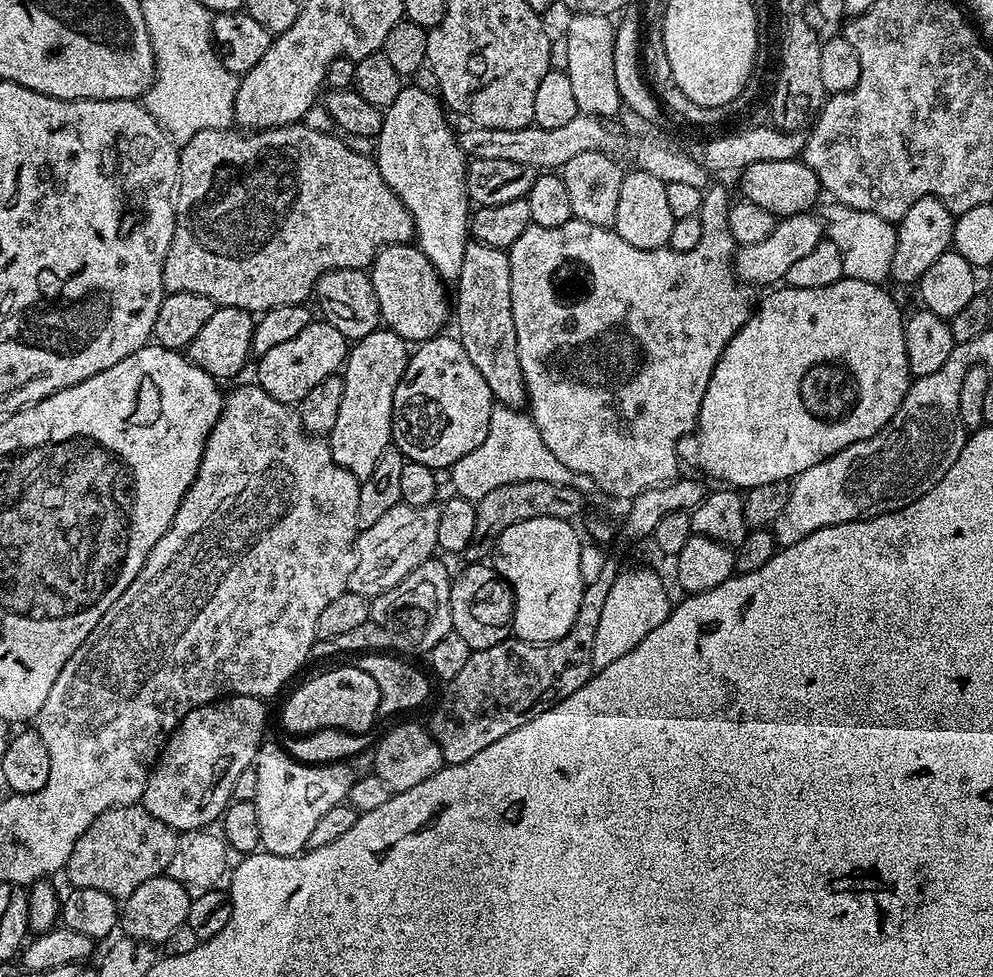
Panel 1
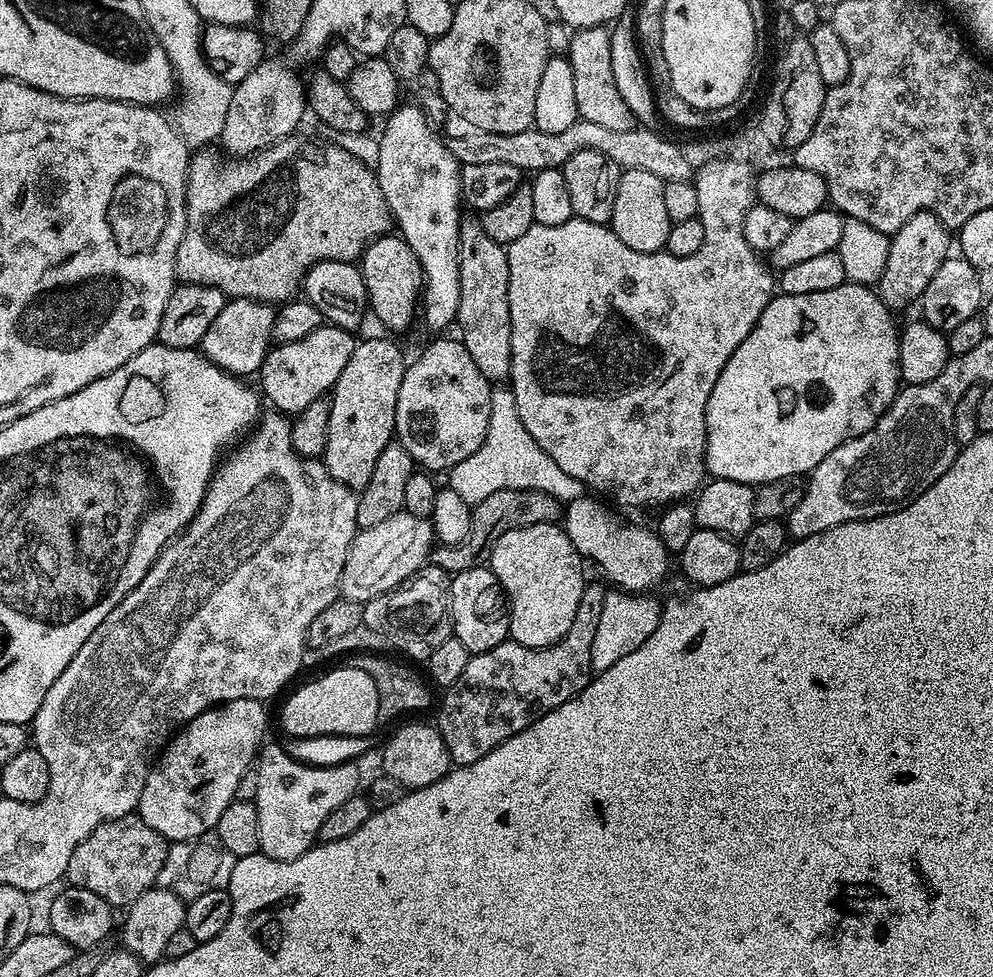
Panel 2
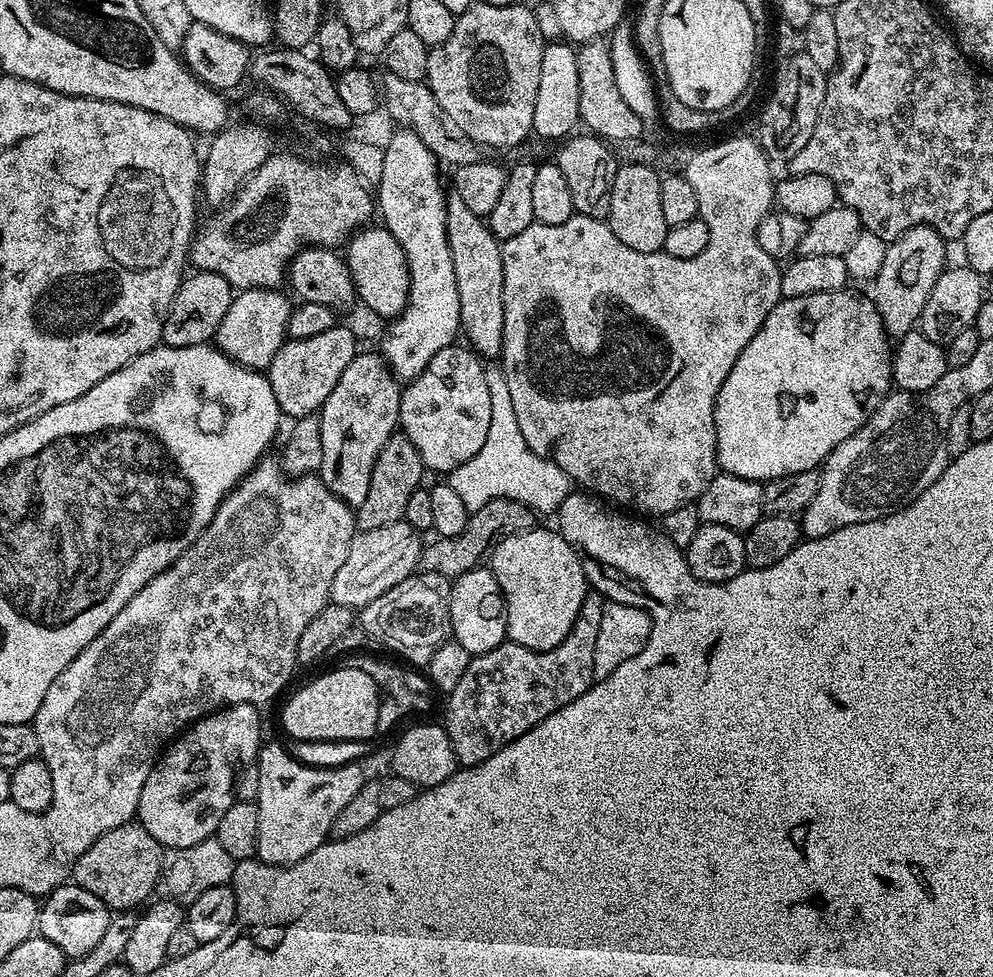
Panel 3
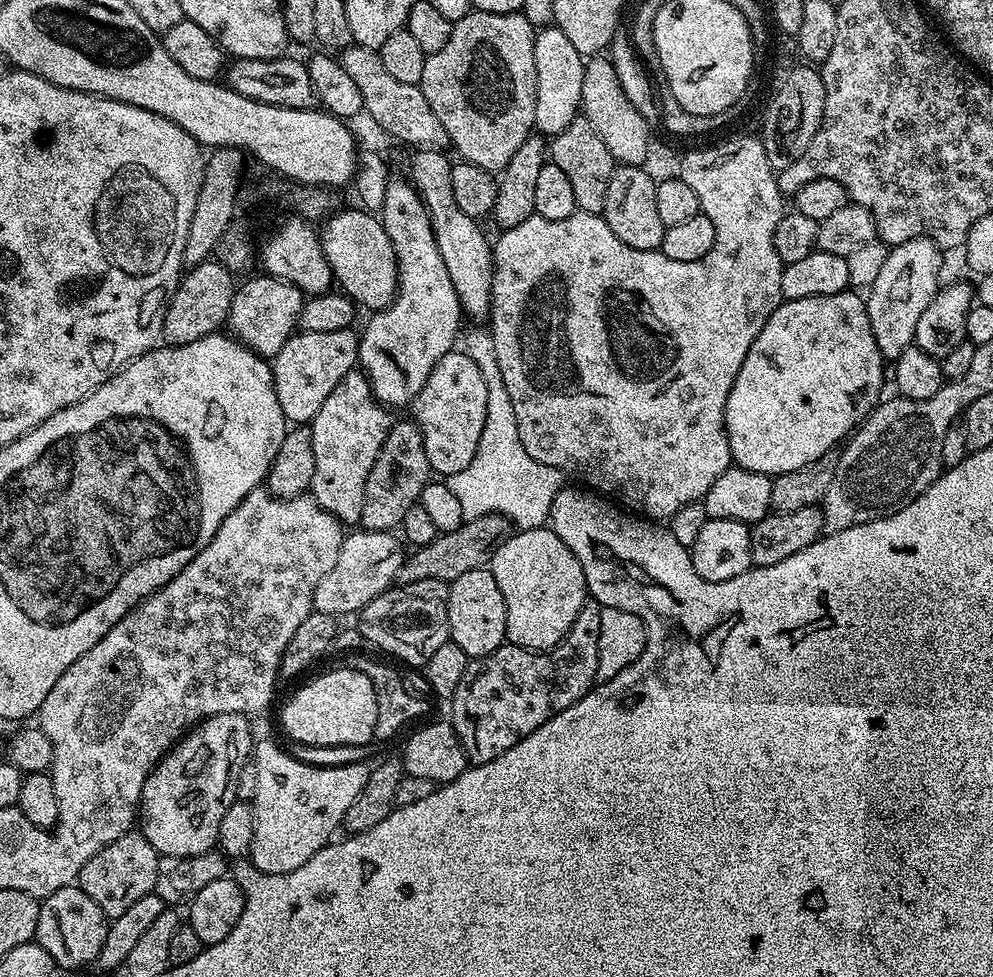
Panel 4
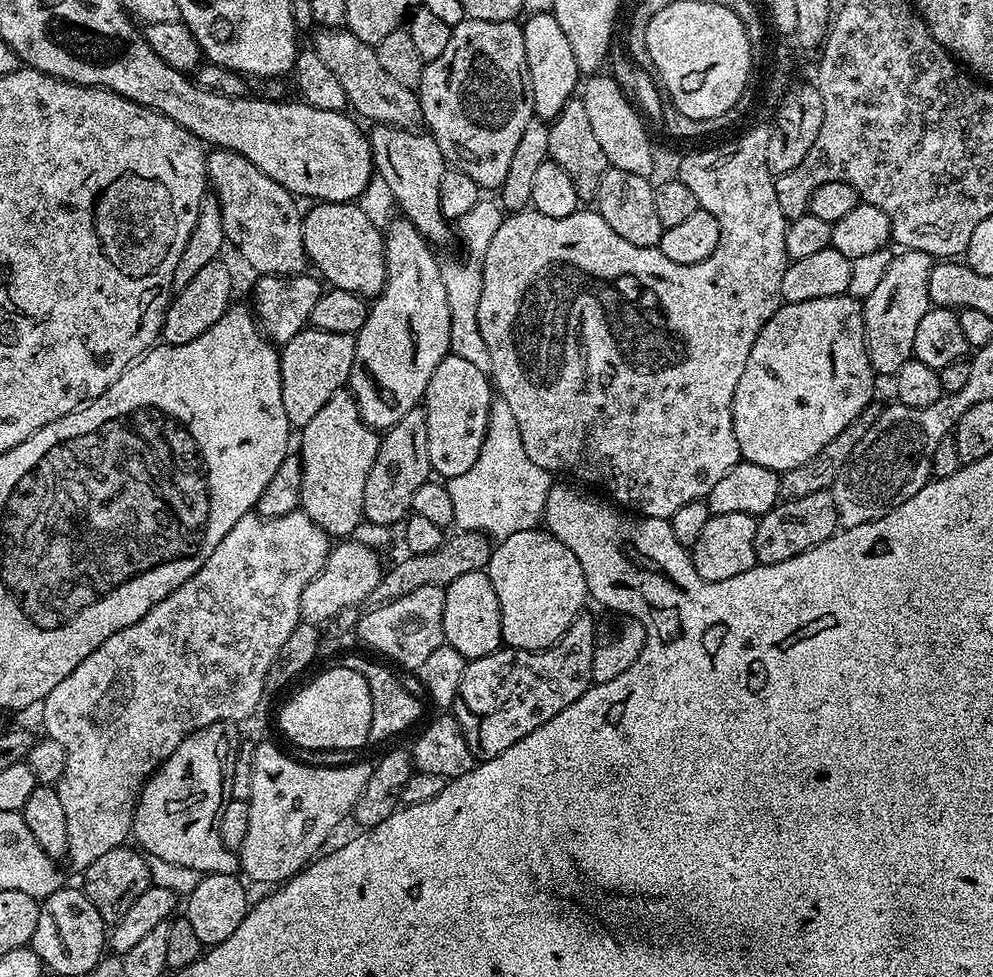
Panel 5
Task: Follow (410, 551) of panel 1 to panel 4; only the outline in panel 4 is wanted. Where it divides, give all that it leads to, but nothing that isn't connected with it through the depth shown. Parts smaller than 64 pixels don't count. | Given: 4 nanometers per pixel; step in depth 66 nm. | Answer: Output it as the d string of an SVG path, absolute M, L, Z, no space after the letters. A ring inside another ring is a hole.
M349 531L342 542L342 550L338 550L334 567L322 577L322 582L318 582L314 590L313 609L337 618L343 618L347 612L358 614L374 598L393 587L406 555L405 545L394 537L392 532Z

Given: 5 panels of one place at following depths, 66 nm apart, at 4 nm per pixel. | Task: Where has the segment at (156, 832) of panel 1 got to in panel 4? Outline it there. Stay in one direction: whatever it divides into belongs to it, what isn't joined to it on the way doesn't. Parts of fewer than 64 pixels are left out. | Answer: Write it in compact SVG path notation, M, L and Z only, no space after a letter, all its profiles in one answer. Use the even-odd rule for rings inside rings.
M129 830L122 834L110 846L98 850L86 866L82 866L78 877L78 887L81 888L104 911L105 917L115 918L130 910L134 902L143 896L151 896L156 891L156 879L158 878L158 862L160 853L150 846L150 842L139 830Z

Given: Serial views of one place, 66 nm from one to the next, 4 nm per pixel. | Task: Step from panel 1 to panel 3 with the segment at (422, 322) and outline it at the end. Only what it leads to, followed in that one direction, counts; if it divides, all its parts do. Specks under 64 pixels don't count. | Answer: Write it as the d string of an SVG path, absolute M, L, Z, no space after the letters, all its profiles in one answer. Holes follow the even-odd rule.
M365 226L352 233L346 241L346 261L350 270L350 278L354 282L356 299L365 304L376 316L395 318L403 312L408 301L410 290L410 274L408 259L398 246L394 234L383 226Z

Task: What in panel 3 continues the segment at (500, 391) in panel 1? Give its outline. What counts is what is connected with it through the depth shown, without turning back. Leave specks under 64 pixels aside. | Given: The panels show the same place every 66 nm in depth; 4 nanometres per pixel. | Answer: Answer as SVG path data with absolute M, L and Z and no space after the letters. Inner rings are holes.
M455 190L446 196L446 234L450 242L450 254L454 258L454 278L458 282L458 306L460 307L460 330L463 339L473 352L484 358L499 357L502 350L502 258L501 241L488 229L485 217L474 214L458 198Z

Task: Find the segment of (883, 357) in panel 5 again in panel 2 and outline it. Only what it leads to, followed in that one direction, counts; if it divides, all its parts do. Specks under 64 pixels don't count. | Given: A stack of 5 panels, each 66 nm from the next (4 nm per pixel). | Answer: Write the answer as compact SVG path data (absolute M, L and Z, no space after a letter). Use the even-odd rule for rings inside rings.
M919 212L902 226L902 230L891 233L888 241L888 257L886 270L878 285L878 295L887 308L899 310L907 304L914 305L921 299L927 283L937 273L945 259L950 256L948 247L953 247L954 240L950 237L950 229L932 212Z

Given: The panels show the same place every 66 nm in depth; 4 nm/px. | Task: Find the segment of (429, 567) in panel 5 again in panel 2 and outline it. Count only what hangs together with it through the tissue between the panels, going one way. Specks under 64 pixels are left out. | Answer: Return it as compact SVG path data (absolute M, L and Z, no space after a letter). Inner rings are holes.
M497 490L472 509L472 525L470 534L460 544L433 547L430 553L431 563L436 564L449 574L462 570L479 568L492 555L494 542L515 528L525 528L535 524L551 524L559 521L562 516L561 501L555 500L550 494L538 490Z

